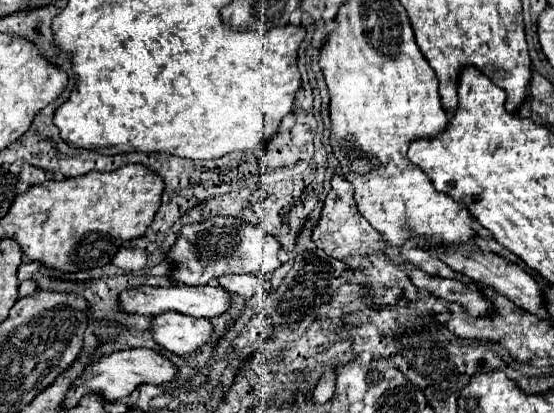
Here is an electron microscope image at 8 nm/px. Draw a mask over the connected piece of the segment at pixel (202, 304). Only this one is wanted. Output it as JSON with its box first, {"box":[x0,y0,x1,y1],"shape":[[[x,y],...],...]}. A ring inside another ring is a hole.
{"box":[119,284,231,318],"shape":[[[173,284],[169,288],[153,288],[153,286],[139,286],[129,288],[119,294],[119,306],[127,314],[143,314],[143,316],[157,316],[167,310],[187,314],[193,318],[213,318],[223,314],[231,306],[231,296],[227,296],[227,290],[219,290],[217,284],[205,284],[205,286],[185,286],[185,284]]]}

